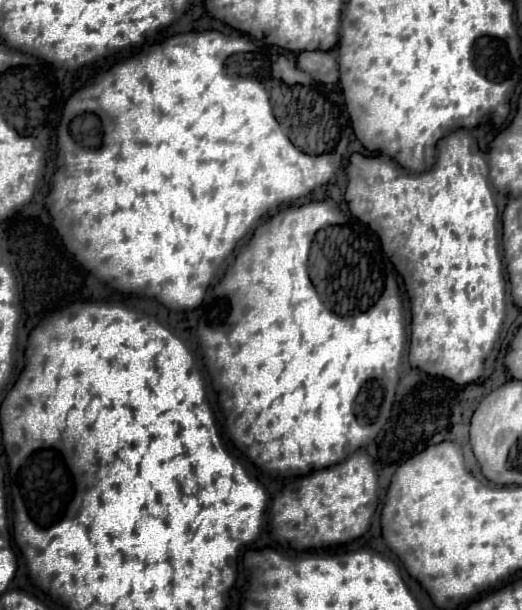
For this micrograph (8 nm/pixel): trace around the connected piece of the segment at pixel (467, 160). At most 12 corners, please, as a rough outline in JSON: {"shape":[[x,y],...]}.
{"shape":[[468,130],[346,204],[408,290],[410,366],[484,374],[505,317],[498,210]]}

